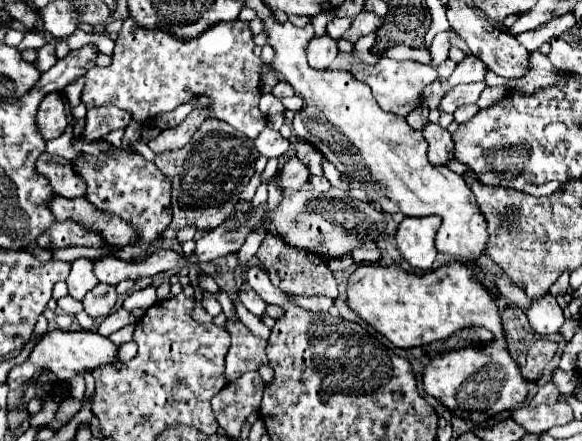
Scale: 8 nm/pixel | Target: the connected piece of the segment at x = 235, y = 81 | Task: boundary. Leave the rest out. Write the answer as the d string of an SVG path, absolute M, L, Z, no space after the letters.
M133 18L123 20L123 28L115 40L113 50L113 62L107 68L91 68L85 76L85 88L83 88L83 102L87 108L103 106L103 104L115 104L121 110L131 112L131 120L145 124L153 116L161 112L171 112L177 106L189 102L197 96L207 96L211 102L209 118L223 120L231 124L235 130L245 134L247 138L255 140L263 128L267 126L267 118L259 110L259 98L261 98L261 66L259 58L253 54L253 36L247 28L233 30L233 22L219 22L205 30L201 36L193 40L175 38L163 30L149 30L135 24Z

